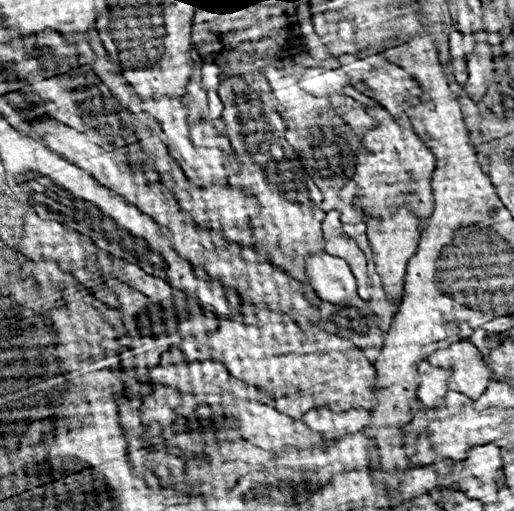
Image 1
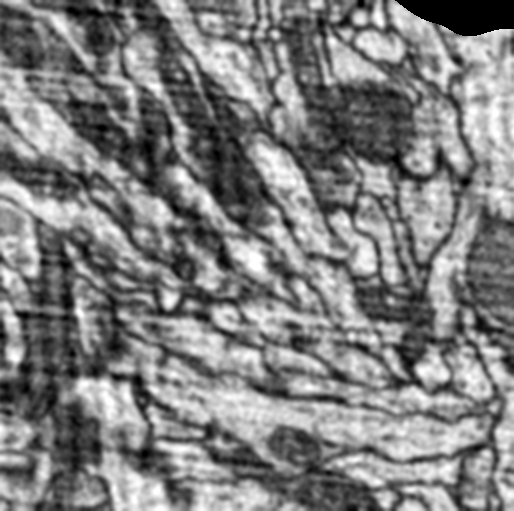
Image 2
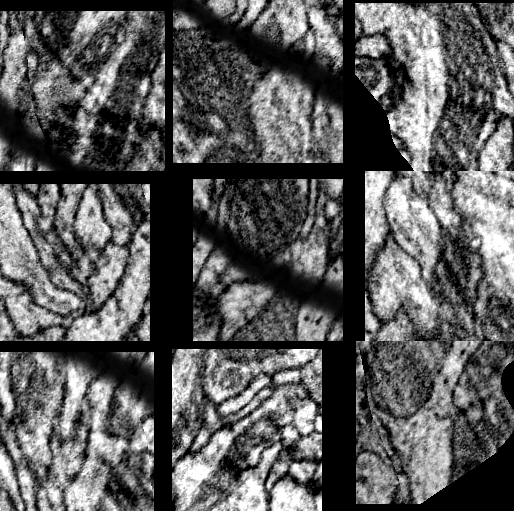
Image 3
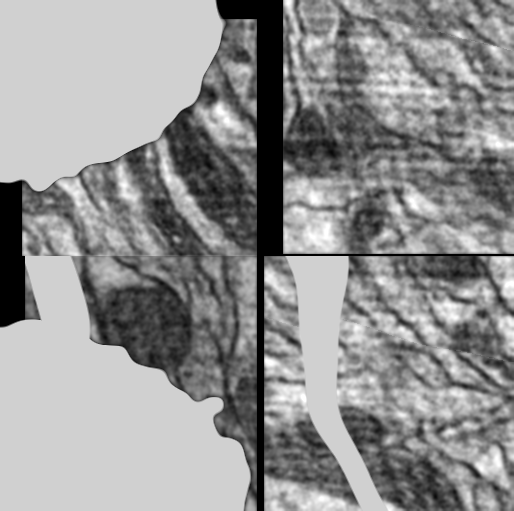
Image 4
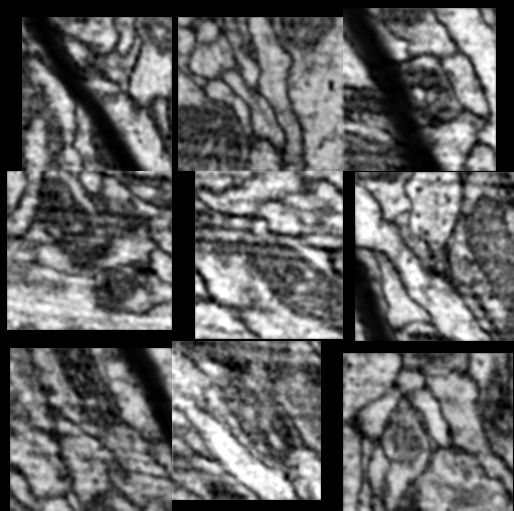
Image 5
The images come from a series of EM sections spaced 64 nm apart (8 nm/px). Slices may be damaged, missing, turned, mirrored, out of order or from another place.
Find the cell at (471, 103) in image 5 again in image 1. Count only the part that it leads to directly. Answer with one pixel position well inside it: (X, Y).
(469, 374)

